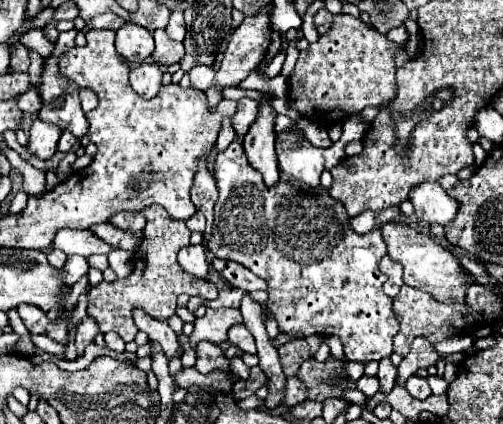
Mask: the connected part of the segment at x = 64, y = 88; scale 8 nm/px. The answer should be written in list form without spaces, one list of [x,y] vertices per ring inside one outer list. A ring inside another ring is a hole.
[[[72,28],[68,32],[60,32],[60,38],[58,42],[54,44],[54,52],[46,58],[44,62],[44,72],[42,72],[42,80],[38,84],[38,92],[40,92],[40,100],[42,100],[42,110],[36,114],[38,120],[42,122],[48,122],[48,124],[56,124],[60,126],[62,130],[70,130],[76,138],[82,138],[86,132],[88,132],[88,122],[84,118],[84,112],[82,112],[82,106],[80,106],[80,88],[78,84],[72,84],[66,76],[62,76],[62,72],[58,70],[58,62],[60,62],[60,56],[66,54],[72,46],[74,46],[74,38],[76,38],[78,30]]]

